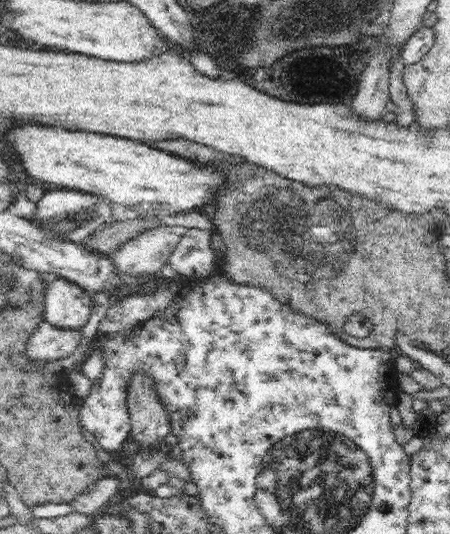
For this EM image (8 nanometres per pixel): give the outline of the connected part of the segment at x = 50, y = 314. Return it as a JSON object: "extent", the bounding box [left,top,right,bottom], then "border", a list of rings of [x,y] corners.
{"extent":[43,278,92,332],"border":[[[51,278],[46,286],[43,322],[53,329],[81,332],[91,316],[92,295],[79,285],[61,278]]]}

